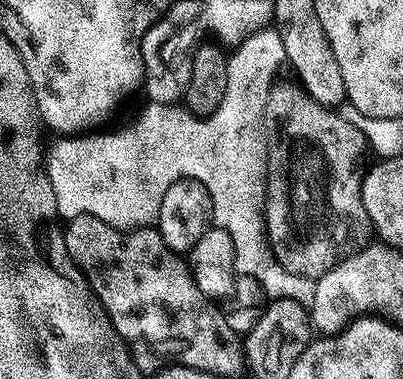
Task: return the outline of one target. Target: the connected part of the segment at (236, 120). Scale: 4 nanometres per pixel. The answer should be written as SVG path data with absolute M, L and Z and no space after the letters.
M266 27L253 33L250 37L243 39L241 45L234 48L227 57L227 87L223 91L223 103L219 103L216 112L208 113L205 117L199 117L196 113L189 112L184 104L176 105L154 105L146 104L146 109L141 113L141 121L137 121L133 125L133 129L125 129L121 133L119 139L109 139L107 141L95 141L89 139L87 135L61 135L53 141L43 153L43 168L47 179L51 183L51 191L55 193L55 207L57 208L57 217L62 222L68 223L82 217L83 215L91 215L95 219L103 219L103 223L107 223L116 229L148 229L156 226L157 216L159 215L159 203L163 203L163 195L167 195L167 187L171 187L171 183L176 181L197 181L207 191L209 196L209 207L211 210L211 221L214 226L223 231L227 231L227 235L231 235L231 247L235 247L235 267L238 274L242 277L249 277L252 281L256 281L257 285L265 292L266 298L278 301L279 299L295 299L295 303L308 306L315 299L316 280L303 275L291 275L291 271L287 271L283 266L277 263L273 258L273 252L269 250L269 240L265 238L265 215L267 208L267 196L265 197L265 185L267 186L267 174L265 172L265 158L267 156L267 129L265 133L264 125L267 122L267 114L265 112L265 100L269 98L269 91L273 88L278 80L277 72L280 71L281 65L286 64L285 52L281 46L281 36L277 34L276 28Z

